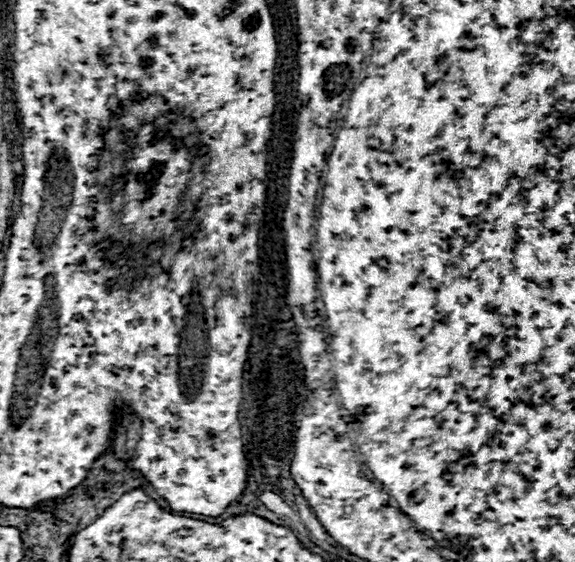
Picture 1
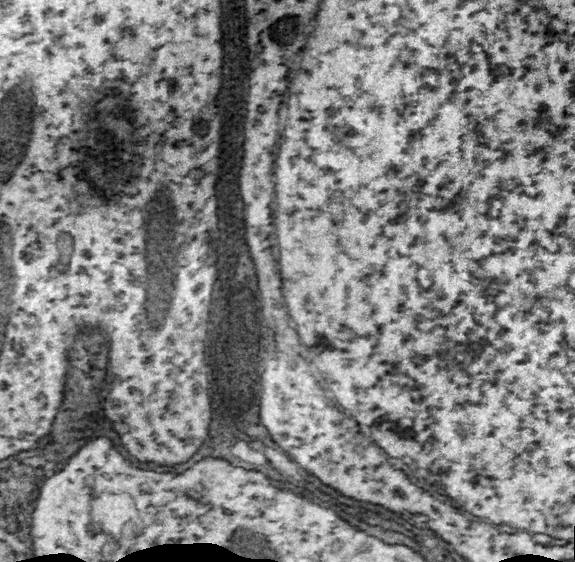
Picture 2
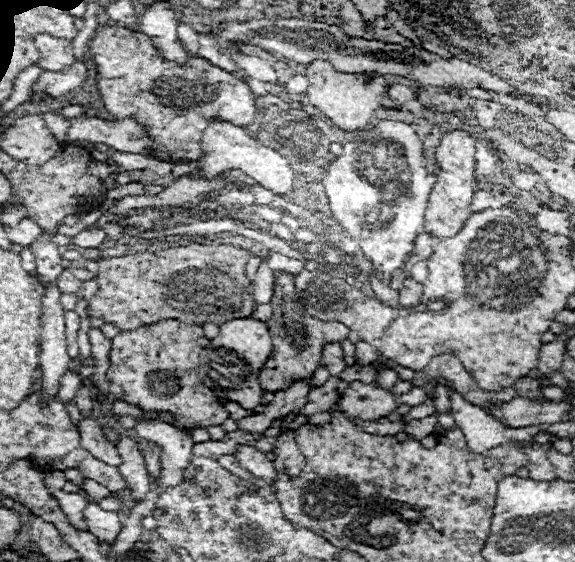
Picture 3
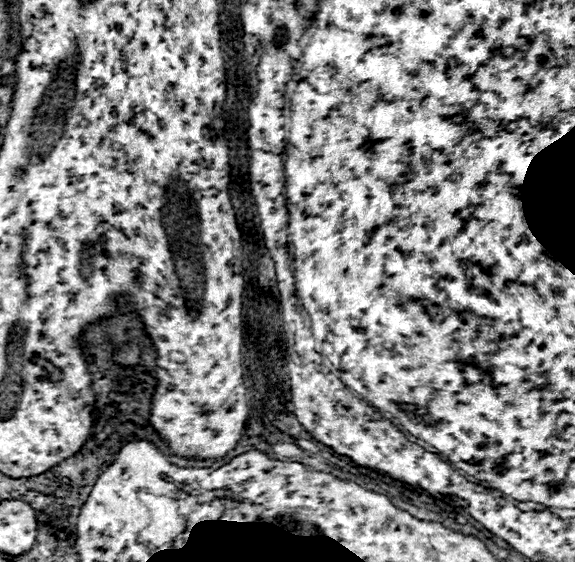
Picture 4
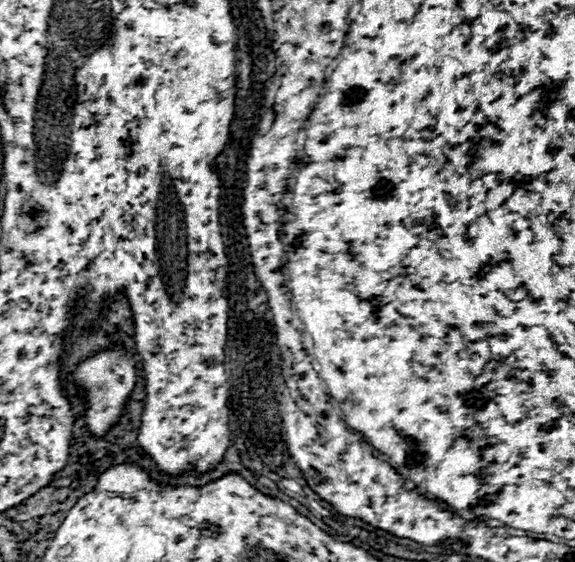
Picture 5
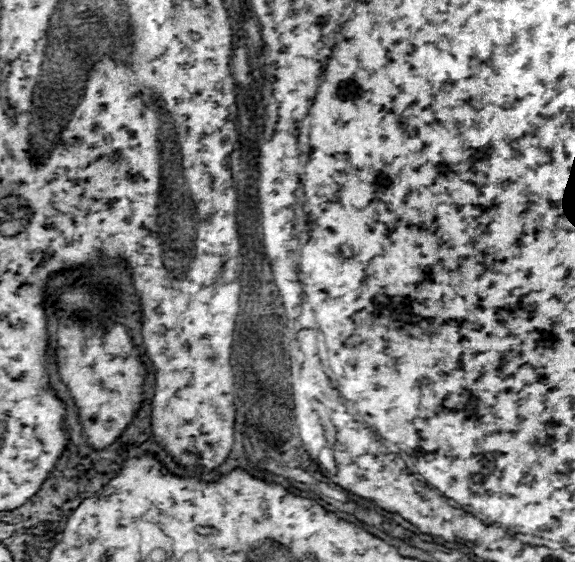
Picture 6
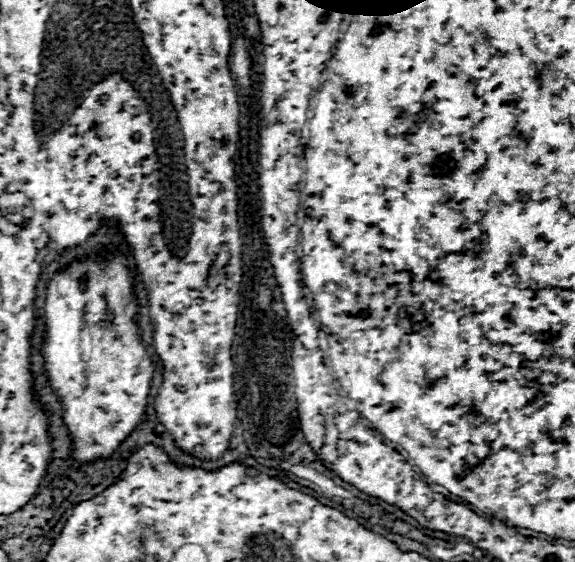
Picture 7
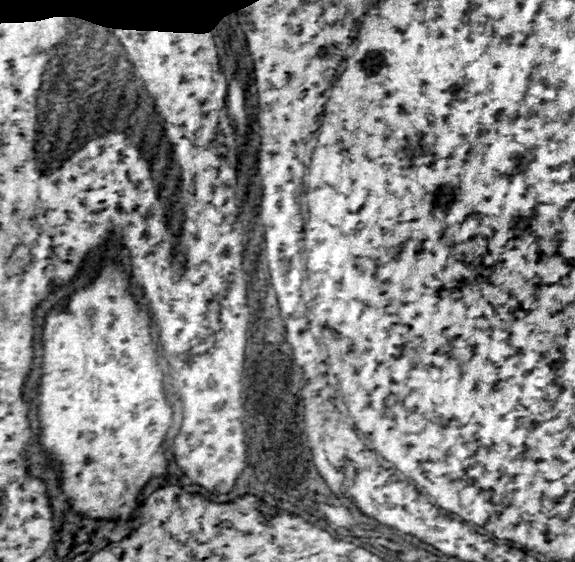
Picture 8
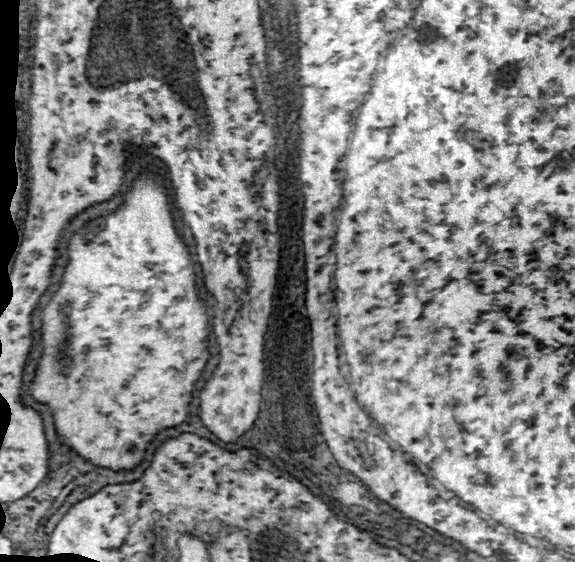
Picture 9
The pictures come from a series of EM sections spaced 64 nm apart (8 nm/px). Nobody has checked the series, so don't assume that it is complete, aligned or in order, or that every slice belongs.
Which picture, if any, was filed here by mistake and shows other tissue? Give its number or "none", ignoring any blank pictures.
3

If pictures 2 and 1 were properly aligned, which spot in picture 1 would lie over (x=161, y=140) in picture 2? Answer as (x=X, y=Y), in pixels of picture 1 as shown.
(x=208, y=174)

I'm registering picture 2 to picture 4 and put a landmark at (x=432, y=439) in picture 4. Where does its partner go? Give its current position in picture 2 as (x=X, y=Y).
(x=403, y=451)

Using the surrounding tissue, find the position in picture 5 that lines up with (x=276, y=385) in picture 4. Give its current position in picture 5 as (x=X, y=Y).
(x=264, y=415)

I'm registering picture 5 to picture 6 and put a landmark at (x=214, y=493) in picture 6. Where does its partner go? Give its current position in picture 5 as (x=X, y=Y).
(x=207, y=487)

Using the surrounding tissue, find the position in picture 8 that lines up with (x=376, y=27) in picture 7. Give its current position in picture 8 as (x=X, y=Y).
(x=370, y=63)

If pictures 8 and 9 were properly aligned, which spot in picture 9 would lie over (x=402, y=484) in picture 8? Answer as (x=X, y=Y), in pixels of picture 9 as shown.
(x=405, y=470)

